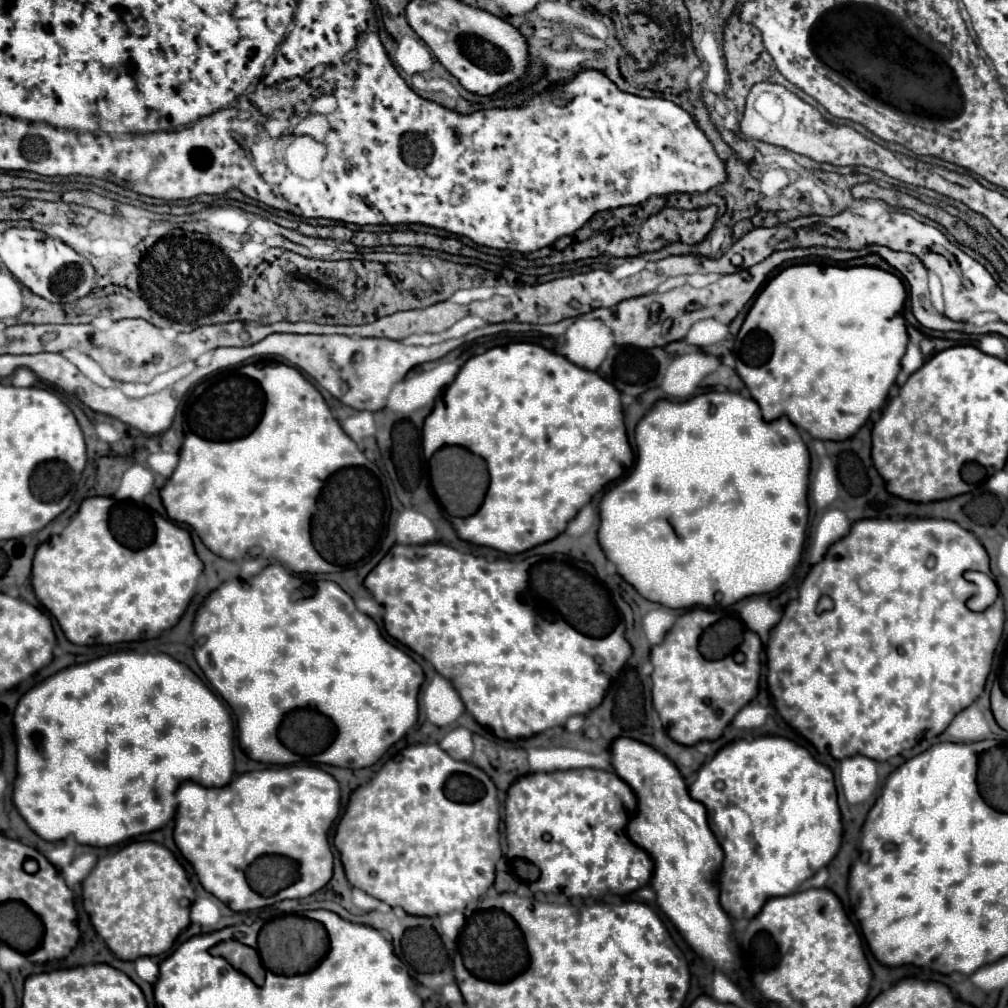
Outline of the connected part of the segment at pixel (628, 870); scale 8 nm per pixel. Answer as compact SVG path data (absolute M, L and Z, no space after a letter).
M568 769L568 771L554 771L554 773L528 773L518 777L504 801L504 823L506 823L506 841L508 853L506 857L524 857L512 859L510 867L516 877L524 883L540 879L530 885L530 891L562 891L564 895L580 895L580 897L600 897L606 893L626 895L636 891L642 885L648 885L652 877L654 863L650 855L636 847L626 835L626 823L636 813L638 800L632 789L614 773L604 769Z

